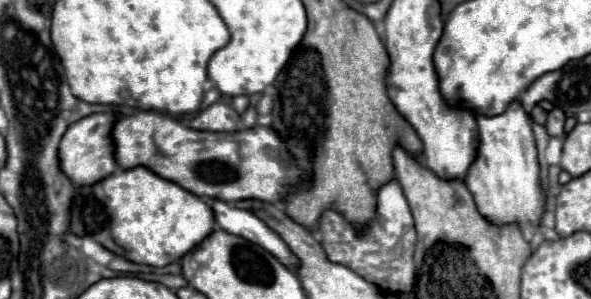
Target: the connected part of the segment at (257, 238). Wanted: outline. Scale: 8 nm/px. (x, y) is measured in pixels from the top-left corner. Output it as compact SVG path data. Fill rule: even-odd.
M218 200L212 202L212 208L214 208L218 228L224 228L226 232L232 232L252 244L258 244L260 248L264 248L266 252L276 256L292 272L298 270L300 260L294 256L294 252L288 248L288 244L274 230L270 230L258 216L254 216L250 210L232 208L226 202L218 202Z

